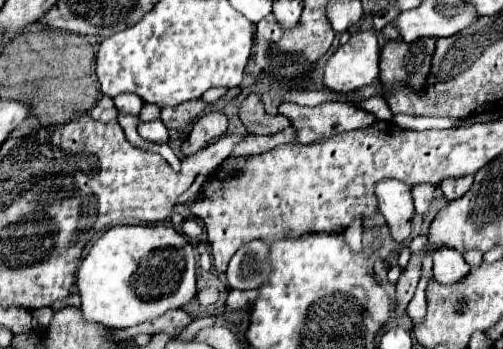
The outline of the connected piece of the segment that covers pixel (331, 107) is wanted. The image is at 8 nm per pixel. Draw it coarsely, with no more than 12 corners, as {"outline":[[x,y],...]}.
{"outline":[[285,102],[279,110],[295,142],[365,128],[373,114],[349,102],[315,108]]}

